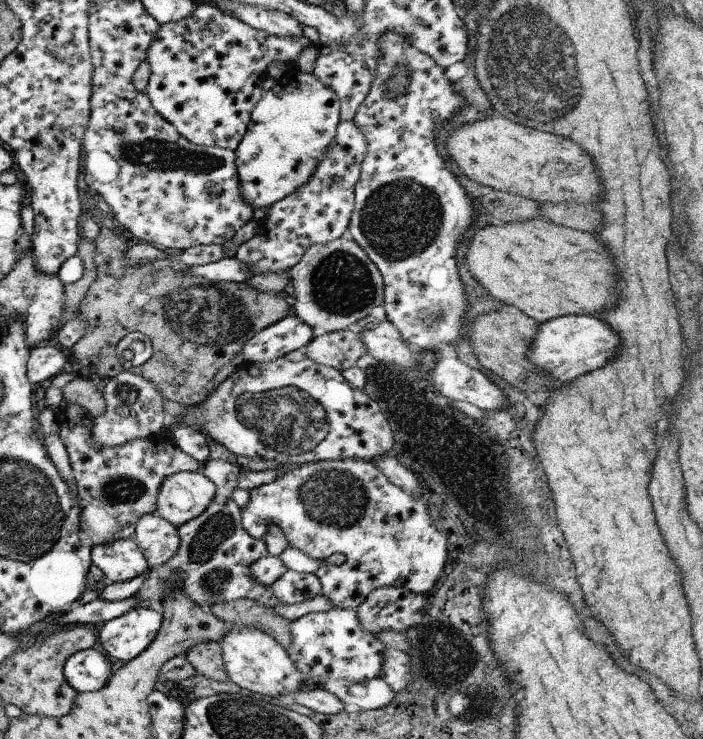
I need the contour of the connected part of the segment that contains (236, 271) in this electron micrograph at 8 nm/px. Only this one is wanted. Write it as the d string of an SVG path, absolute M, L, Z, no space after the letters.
M224 257L218 262L212 262L204 266L189 266L186 272L190 276L200 276L200 278L206 278L210 282L244 283L253 276L250 270L252 268L246 268L234 257Z

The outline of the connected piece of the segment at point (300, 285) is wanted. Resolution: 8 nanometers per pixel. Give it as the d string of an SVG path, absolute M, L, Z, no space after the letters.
M347 231L338 240L308 248L302 260L289 270L289 277L295 293L291 314L312 330L322 328L326 333L332 333L356 327L358 321L370 316L373 308L384 304L380 270Z

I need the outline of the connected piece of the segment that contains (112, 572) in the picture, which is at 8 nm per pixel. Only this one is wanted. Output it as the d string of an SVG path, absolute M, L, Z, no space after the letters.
M134 538L115 540L105 545L93 545L91 559L114 583L132 580L149 570L146 557Z

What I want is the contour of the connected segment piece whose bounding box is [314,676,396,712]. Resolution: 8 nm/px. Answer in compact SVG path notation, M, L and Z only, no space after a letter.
M381 676L359 683L353 683L346 679L326 678L314 685L335 694L344 703L344 712L384 708L396 696L393 688Z

